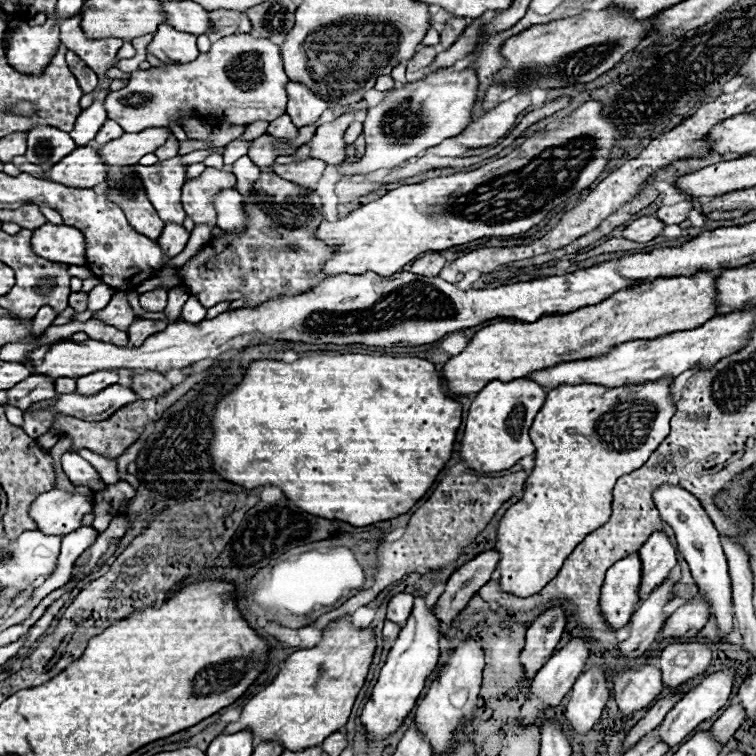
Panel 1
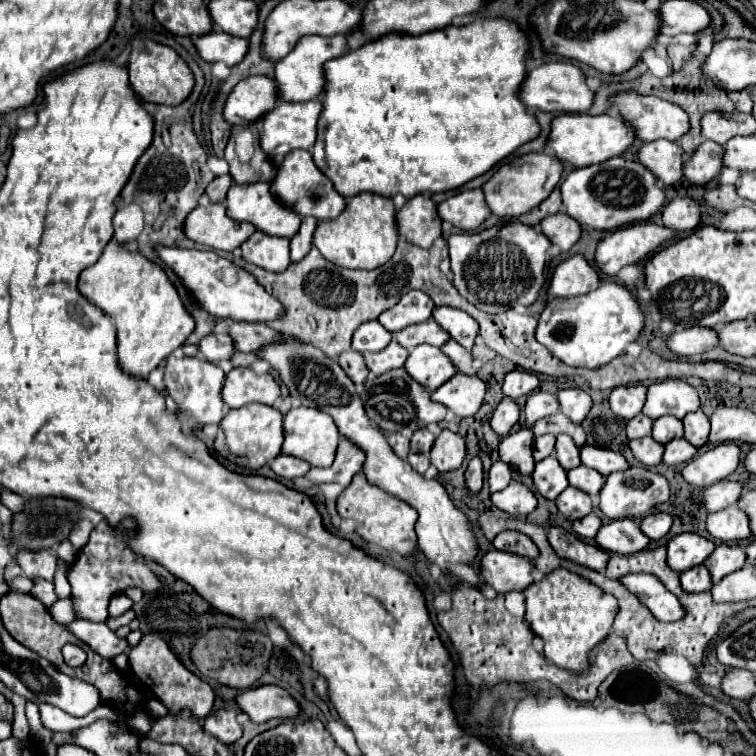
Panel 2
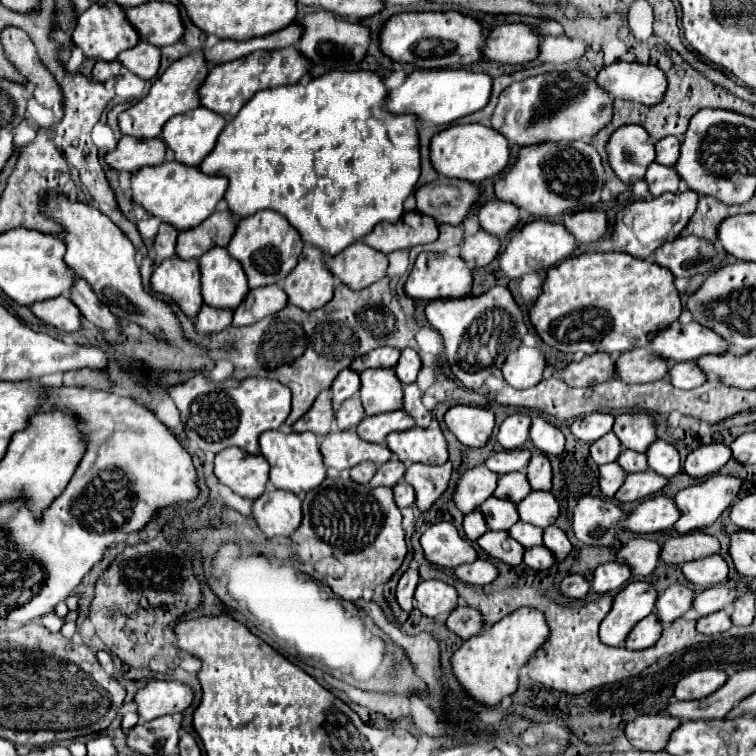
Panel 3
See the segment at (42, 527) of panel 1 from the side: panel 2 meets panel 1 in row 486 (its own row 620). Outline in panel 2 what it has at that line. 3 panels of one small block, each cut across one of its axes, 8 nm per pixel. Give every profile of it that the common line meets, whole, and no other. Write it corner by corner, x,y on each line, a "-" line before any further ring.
80,618
66,624
66,630
82,642
86,642
94,652
98,652
104,658
114,658
128,650
126,638
118,638
116,632
112,632
106,624
96,624

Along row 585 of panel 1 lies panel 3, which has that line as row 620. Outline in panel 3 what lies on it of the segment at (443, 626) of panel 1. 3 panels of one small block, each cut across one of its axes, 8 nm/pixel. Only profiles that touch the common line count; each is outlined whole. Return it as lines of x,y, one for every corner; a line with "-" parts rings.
466,606
466,608
456,608
456,610
452,610
452,614
448,616
446,626
448,626
454,634
458,634
460,638
468,640
470,636
480,634
480,630
482,630
482,626
484,626
484,618
482,618
482,614
480,614
476,608
470,608
470,606

